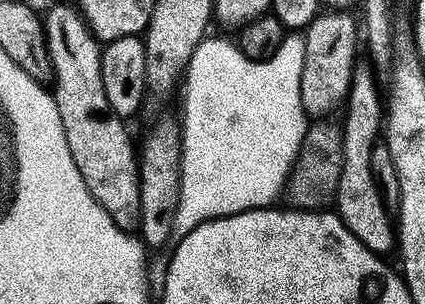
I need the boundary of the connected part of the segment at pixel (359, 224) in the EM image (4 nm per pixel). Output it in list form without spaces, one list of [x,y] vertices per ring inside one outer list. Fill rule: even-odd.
[[[362,64],[354,66],[354,83],[350,87],[350,96],[344,111],[347,117],[346,121],[344,120],[342,135],[342,174],[338,184],[336,212],[343,219],[349,218],[350,229],[368,248],[378,251],[382,251],[382,248],[393,250],[396,245],[396,229],[392,224],[391,214],[390,217],[386,214],[389,213],[388,207],[382,202],[382,197],[370,175],[370,137],[376,136],[377,133],[379,136],[379,118],[384,113],[384,101],[383,98],[382,101],[378,98],[378,93],[374,90],[375,70],[369,64]],[[374,117],[378,117],[378,121]]]

